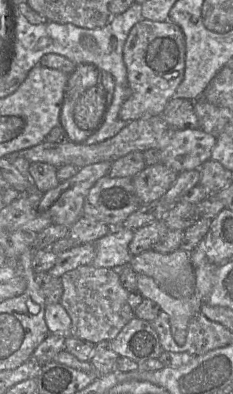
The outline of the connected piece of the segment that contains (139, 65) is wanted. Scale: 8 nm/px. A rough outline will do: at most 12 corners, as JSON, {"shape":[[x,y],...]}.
{"shape":[[167,20],[130,30],[119,118],[162,115],[184,77],[186,40]]}

